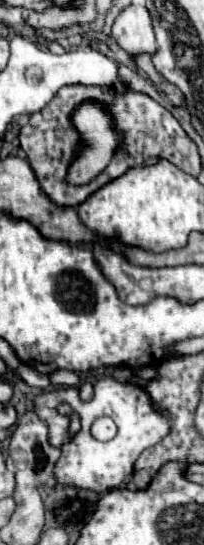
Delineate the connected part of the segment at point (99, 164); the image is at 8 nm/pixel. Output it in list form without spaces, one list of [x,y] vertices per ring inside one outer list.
[[[87,101],[87,103],[83,103],[83,105],[79,105],[75,109],[75,113],[73,113],[73,125],[79,131],[81,141],[79,141],[77,159],[71,163],[67,181],[73,183],[73,185],[85,185],[85,183],[89,183],[95,175],[99,175],[107,167],[109,159],[113,157],[115,149],[121,143],[121,133],[113,127],[113,119],[111,119],[109,111],[103,105],[95,103],[95,101]]]

